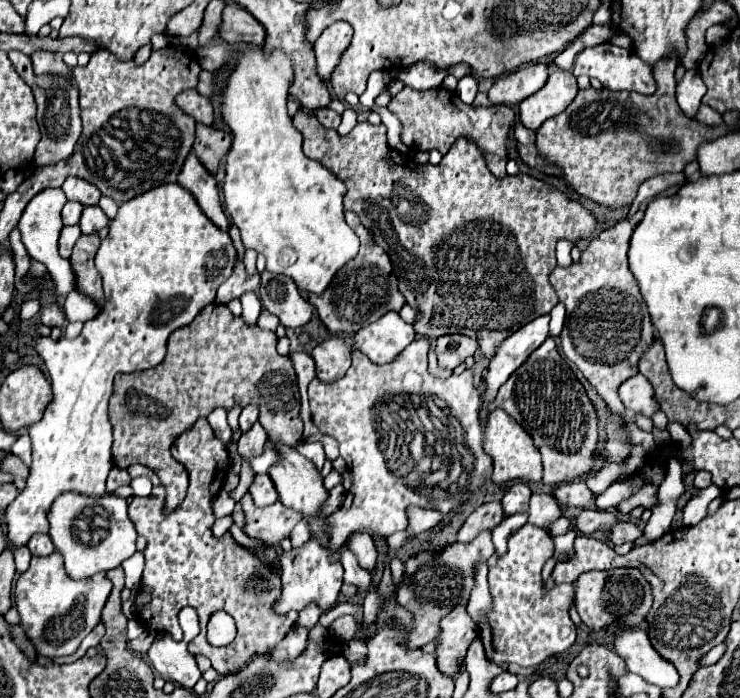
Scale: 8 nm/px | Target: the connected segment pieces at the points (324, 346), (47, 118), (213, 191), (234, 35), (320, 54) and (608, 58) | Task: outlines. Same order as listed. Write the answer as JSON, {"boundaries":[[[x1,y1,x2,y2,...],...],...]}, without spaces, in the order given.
{"boundaries":[[[338,335,320,343,312,351,312,357,316,361,316,375,324,383,342,379,350,369,350,347]],[[10,51,8,53,14,69,20,73,20,77,30,85,34,97,36,97,36,105,38,105,38,125,40,125,40,133,42,139,36,147,36,155,34,155,34,163,36,167,42,165,54,165,58,161,68,159,74,153,74,145,82,133,82,121,80,121,80,107,78,107,78,89,74,83,66,83,62,81,62,77,38,77,32,71,32,61,28,55,24,55,22,51]],[[194,153,186,157,178,175,178,185,188,189,196,197,198,205,210,217,210,221,214,221,214,225,228,229,228,219,220,205,216,179,212,173,206,171,206,167,200,163,200,159]],[[228,3,222,13,220,37,228,43,252,43,256,49,262,49,266,41,266,29,246,9]],[[338,21,326,27,324,33,318,37,318,41,314,43,314,53,316,53,316,71,322,79,330,79,330,73,338,63,342,49,346,49,346,45,350,43,350,37,352,25,346,21]],[[600,43,596,47,586,47,584,51,580,51,574,59,572,73,576,77,580,77,580,75,596,77,604,87,608,87,612,91,624,91,626,89,626,91,638,91,642,95,650,95,650,93,656,91,656,81,652,77,652,67,642,65,642,61,638,61,638,57,634,57,634,51,616,47,612,43]]]}

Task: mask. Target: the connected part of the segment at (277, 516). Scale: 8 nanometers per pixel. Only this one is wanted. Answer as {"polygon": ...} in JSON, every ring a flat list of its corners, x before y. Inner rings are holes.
{"polygon":[[246,493,240,499,240,505,242,505,242,511,246,513,246,529,244,529,246,535,262,539,270,547,280,545,282,539,290,537,290,531,302,519,300,513,294,513,280,501,260,509,254,505,250,493]]}

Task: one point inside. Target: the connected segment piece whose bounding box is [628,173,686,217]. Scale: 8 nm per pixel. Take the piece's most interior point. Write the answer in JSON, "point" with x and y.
{"point":[653,188]}

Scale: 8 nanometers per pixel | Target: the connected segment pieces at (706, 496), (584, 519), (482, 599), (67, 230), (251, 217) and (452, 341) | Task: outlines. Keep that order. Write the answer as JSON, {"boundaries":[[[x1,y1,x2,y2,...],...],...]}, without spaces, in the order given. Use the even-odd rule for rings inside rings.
{"boundaries":[[[713,484,700,490,700,493,692,498,683,509,684,526,697,525,706,516,708,505,721,496,724,496,724,492]],[[596,507,582,509,582,513,576,517,576,529,580,533,594,533,598,529,610,529,616,523,616,511,600,511]],[[476,563,474,589,472,589,472,595,470,595,470,601,468,601,468,607,466,607,468,615,472,617,472,621,476,625,480,625,486,619,486,611,492,607,492,595,488,591,487,574,487,563]],[[74,225,74,227,64,227,62,229,62,233,60,233,60,255,62,257,70,257,70,253,72,253,72,247,74,247,74,243,78,241,78,237,82,235,82,231,80,231,80,227,78,225]],[[244,51,238,55,236,69,228,79,226,91,222,93,222,117,234,135,232,149,226,157,226,177,222,187,224,207,240,227,244,247,266,257,268,271,292,277,296,287,304,293,320,295,332,283,338,269,358,255,360,241,344,221,342,199,346,195,346,185,320,161,314,161,302,153,302,133,294,129,292,119,286,113,290,79,290,59,280,51,274,51,270,57,266,57,262,51],[284,249,292,249,296,253,294,263,286,265,280,261]],[[442,335,436,339,436,355,438,365,444,369,454,369,464,363,466,357,474,355,478,349,478,341,466,335]]]}

